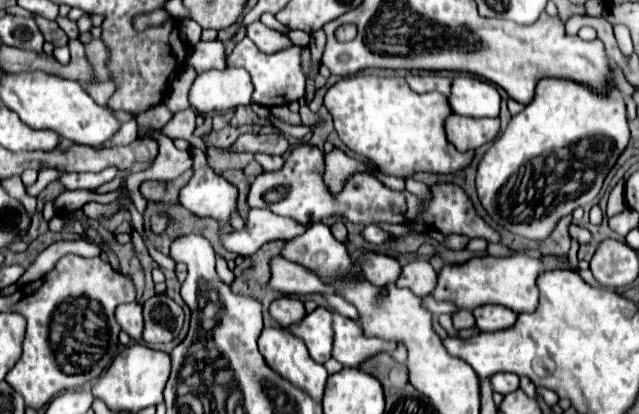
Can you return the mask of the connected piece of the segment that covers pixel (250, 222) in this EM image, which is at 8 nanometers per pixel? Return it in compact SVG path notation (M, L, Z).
M251 208L245 220L243 230L229 232L221 236L223 248L235 256L253 256L263 244L271 240L293 240L295 236L303 234L307 228L295 224L295 220L287 220L275 216L273 212Z

